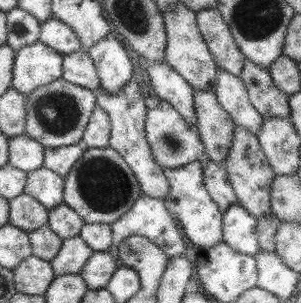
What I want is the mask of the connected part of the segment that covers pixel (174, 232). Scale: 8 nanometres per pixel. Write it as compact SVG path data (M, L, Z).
M143 194L120 220L117 220L111 225L115 234L115 244L110 248L112 254L114 254L114 252L117 254L118 247L124 239L136 235L149 238L158 246L163 247L164 252L169 257L184 255L184 252L186 252L186 242L184 242L186 236L182 236L180 226L178 226L178 222L172 218L172 212L168 212L168 207L164 199Z

